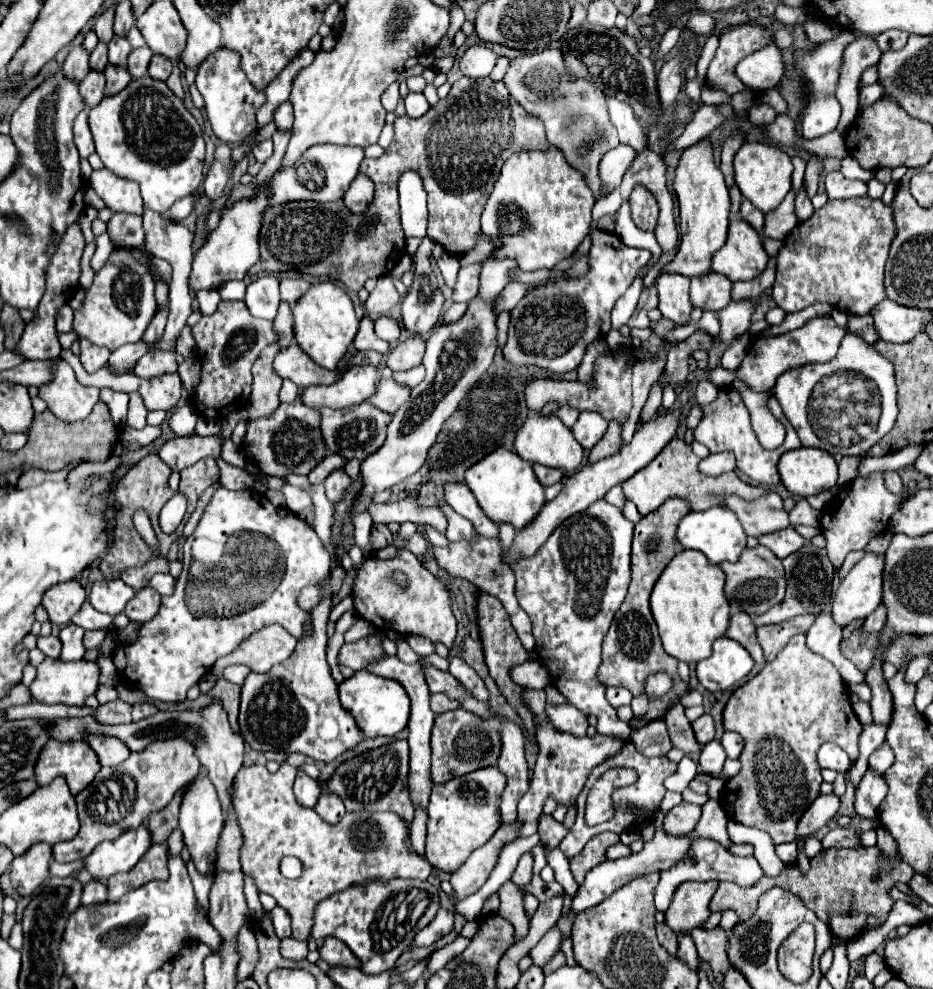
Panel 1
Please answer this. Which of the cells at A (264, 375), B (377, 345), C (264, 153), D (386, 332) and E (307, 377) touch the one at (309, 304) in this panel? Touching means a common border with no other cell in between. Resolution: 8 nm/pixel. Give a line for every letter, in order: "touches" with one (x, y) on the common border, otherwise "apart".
A: apart
B: touches (355, 334)
C: apart
D: apart
E: touches (317, 363)

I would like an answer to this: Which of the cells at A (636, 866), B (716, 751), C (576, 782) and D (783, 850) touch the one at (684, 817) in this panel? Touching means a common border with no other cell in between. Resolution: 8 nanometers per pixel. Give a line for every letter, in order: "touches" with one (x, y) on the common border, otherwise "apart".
A: touches (669, 834)
B: apart
C: apart
D: apart

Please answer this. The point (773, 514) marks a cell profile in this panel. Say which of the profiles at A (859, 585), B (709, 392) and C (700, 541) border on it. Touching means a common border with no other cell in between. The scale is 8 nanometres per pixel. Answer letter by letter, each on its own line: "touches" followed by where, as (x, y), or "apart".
A: apart
B: apart
C: touches (737, 519)

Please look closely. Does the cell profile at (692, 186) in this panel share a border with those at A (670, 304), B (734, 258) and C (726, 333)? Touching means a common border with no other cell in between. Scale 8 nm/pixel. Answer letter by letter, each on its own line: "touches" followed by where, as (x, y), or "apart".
A: touches (678, 273)
B: touches (721, 246)
C: apart

